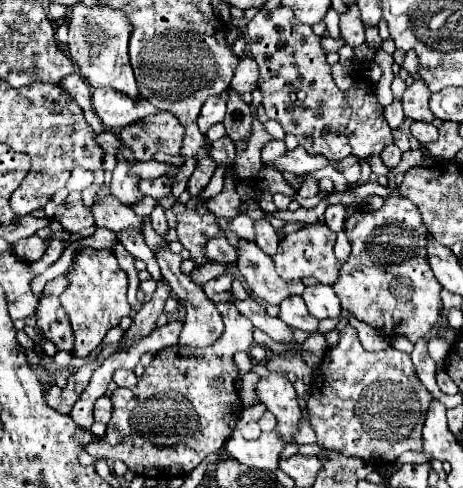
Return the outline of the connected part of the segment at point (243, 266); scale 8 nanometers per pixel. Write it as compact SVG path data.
M238 240L238 260L236 268L240 276L246 280L248 288L256 298L268 304L280 304L288 296L302 296L304 284L302 282L284 282L276 276L272 258L260 252L256 242Z

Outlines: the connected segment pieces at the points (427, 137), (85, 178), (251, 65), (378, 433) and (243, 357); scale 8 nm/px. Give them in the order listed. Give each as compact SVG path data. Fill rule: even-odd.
M412 122L410 134L412 134L420 144L428 144L428 142L436 140L438 128L436 128L434 124L430 124L430 122Z
M78 166L72 170L72 176L70 176L66 188L68 190L80 190L82 192L86 186L92 184L92 180L94 180L94 174L88 172L88 170L82 170L82 167Z
M248 56L248 58L240 60L236 74L230 82L230 88L238 94L246 94L246 92L252 92L258 86L256 80L258 80L258 68L256 68L256 62Z
M348 324L340 330L340 340L334 348L326 350L324 354L324 360L322 364L314 370L314 378L312 378L312 396L308 400L308 416L310 416L310 426L312 430L316 432L316 444L318 446L324 446L324 448L332 448L332 450L338 450L338 452L346 452L350 456L360 456L366 460L366 456L370 458L370 462L388 462L388 460L394 460L398 458L402 452L406 450L420 450L422 448L422 424L424 424L424 416L426 416L426 410L428 410L428 404L432 400L432 394L420 384L416 372L414 372L414 366L410 362L410 354L406 352L400 352L396 348L386 348L386 350L380 350L380 352L368 352L362 348L360 340L358 340L358 334L356 330Z
M237 352L234 355L234 360L238 366L238 379L241 381L248 372L251 371L252 362L249 355L245 352Z

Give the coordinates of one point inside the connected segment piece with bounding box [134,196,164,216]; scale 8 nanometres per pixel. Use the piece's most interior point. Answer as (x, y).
(147, 205)

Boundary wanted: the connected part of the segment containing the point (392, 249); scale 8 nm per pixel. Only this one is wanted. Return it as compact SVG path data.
M390 196L380 210L356 210L346 218L346 234L352 244L352 254L340 266L340 276L334 284L342 308L388 336L404 334L410 342L422 338L438 324L442 286L428 268L428 232L416 204L406 198Z

